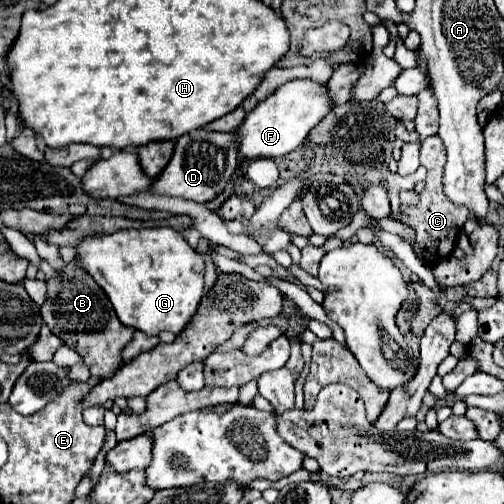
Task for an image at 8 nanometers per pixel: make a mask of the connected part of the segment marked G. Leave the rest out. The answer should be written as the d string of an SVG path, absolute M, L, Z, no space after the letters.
M173 227L95 233L83 237L75 251L77 265L107 293L119 321L147 335L157 335L163 329L177 335L203 297L203 257Z

